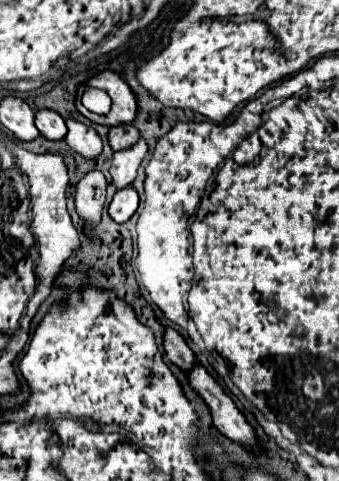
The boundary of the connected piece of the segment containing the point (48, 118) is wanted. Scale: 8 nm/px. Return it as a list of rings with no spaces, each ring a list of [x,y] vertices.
[[[38,110],[36,112],[36,128],[42,132],[42,136],[46,136],[48,140],[64,140],[64,136],[68,134],[66,122],[62,120],[62,116],[54,110]]]

